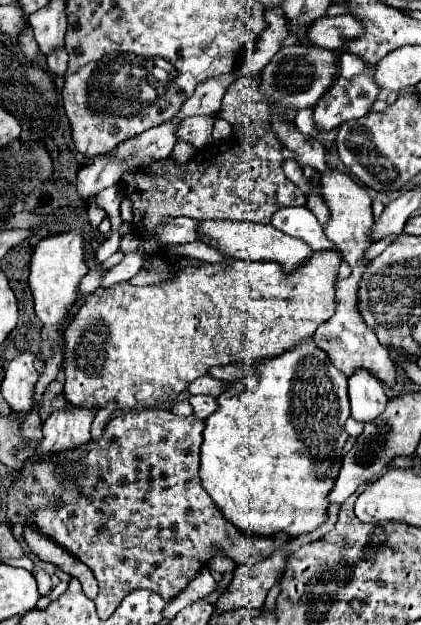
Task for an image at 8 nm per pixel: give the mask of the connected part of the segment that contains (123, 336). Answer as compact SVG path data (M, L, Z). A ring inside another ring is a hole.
M317 251L303 267L299 267L291 275L291 273L285 273L281 269L281 265L277 265L277 263L235 259L233 265L205 263L205 265L199 265L197 269L183 269L173 281L167 281L165 285L133 287L127 281L123 281L123 283L117 283L109 289L97 289L93 295L87 297L87 301L81 305L75 319L71 321L71 325L63 333L63 337L65 337L65 359L63 359L65 389L63 389L63 395L65 395L67 403L73 405L73 407L79 407L79 409L95 409L95 411L105 409L107 403L115 403L117 411L123 411L123 409L149 409L149 407L155 407L159 403L175 401L189 387L189 383L193 379L197 379L201 375L207 375L207 371L211 367L279 357L281 353L297 347L303 339L311 337L315 333L315 329L335 313L335 305L337 305L335 303L335 281L337 281L339 261L341 261L341 257L339 257L337 251Z

